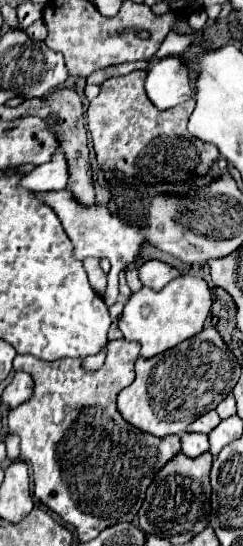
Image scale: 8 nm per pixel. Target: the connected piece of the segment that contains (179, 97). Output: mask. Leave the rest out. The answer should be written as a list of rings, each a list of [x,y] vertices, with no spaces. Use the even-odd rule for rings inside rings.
[[[177,56],[155,60],[145,78],[145,92],[159,110],[169,110],[193,98],[191,72],[181,68]]]

